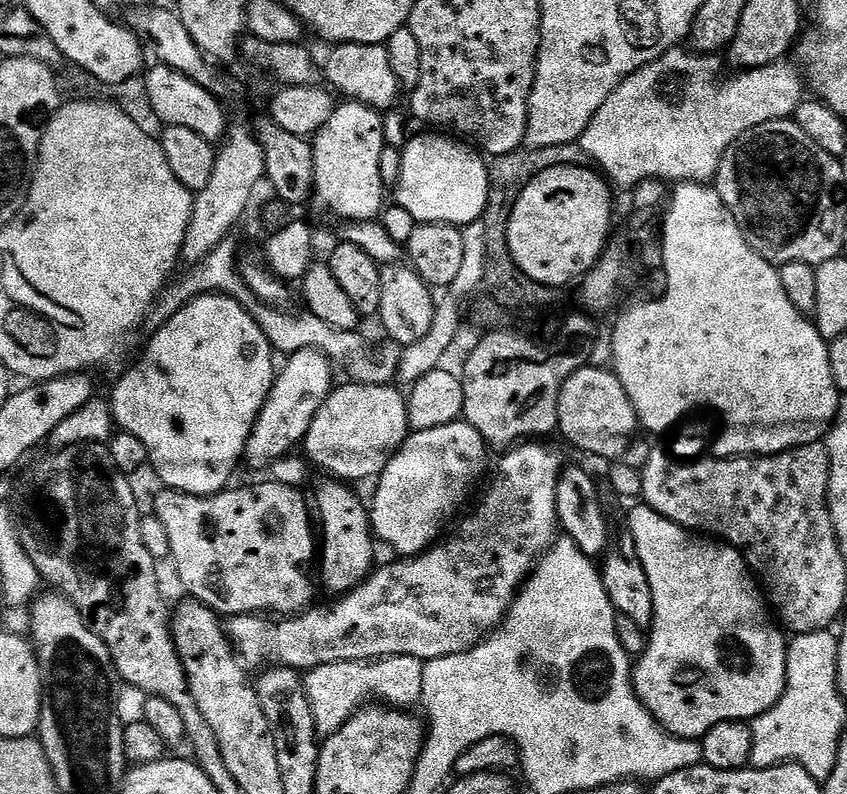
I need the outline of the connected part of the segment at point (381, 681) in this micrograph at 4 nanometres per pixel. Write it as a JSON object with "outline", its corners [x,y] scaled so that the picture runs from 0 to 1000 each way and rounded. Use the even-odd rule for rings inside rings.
{"outline":[[[451,826],[446,831],[410,831],[367,843],[359,851],[359,868],[371,894],[374,923],[383,929],[393,927],[419,897],[425,895],[436,884],[447,884],[469,894],[486,894],[490,887],[492,890],[498,883],[499,843],[501,832],[483,826]]]}

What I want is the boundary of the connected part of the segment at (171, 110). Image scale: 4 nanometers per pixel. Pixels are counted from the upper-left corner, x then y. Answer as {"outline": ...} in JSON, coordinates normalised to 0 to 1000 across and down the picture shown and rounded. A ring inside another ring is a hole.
{"outline":[[[190,79],[179,84],[174,87],[172,94],[169,97],[169,101],[171,99],[170,116],[175,120],[175,131],[179,135],[181,144],[190,151],[190,157],[221,159],[223,164],[238,169],[238,174],[251,179],[263,178],[270,165],[272,155],[269,156],[268,149],[264,147],[263,134],[266,135],[266,132],[257,122],[248,118],[248,113],[234,108],[234,103],[229,103],[223,96],[210,88],[198,86]]]}

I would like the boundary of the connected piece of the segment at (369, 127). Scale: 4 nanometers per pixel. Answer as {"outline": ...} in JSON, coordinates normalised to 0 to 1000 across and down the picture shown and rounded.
{"outline":[[[403,130],[367,178],[371,189],[372,256],[388,262],[403,278],[444,277],[456,261],[451,229],[453,146],[436,131]]]}

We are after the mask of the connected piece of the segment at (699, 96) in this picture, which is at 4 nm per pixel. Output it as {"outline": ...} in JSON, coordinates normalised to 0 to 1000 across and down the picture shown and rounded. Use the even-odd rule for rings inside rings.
{"outline":[[[803,58],[793,60],[762,86],[739,97],[720,118],[720,123],[711,128],[706,144],[701,144],[697,159],[692,159],[692,164],[685,170],[685,186],[692,189],[695,203],[728,238],[750,239],[762,229],[790,229],[789,227],[813,232],[844,228],[845,215],[850,213],[857,189],[872,171],[890,164],[890,159],[932,150],[946,128],[947,96],[930,78],[874,88],[864,93],[869,96],[855,101],[857,81],[849,69],[816,63],[806,65],[805,62]]]}

